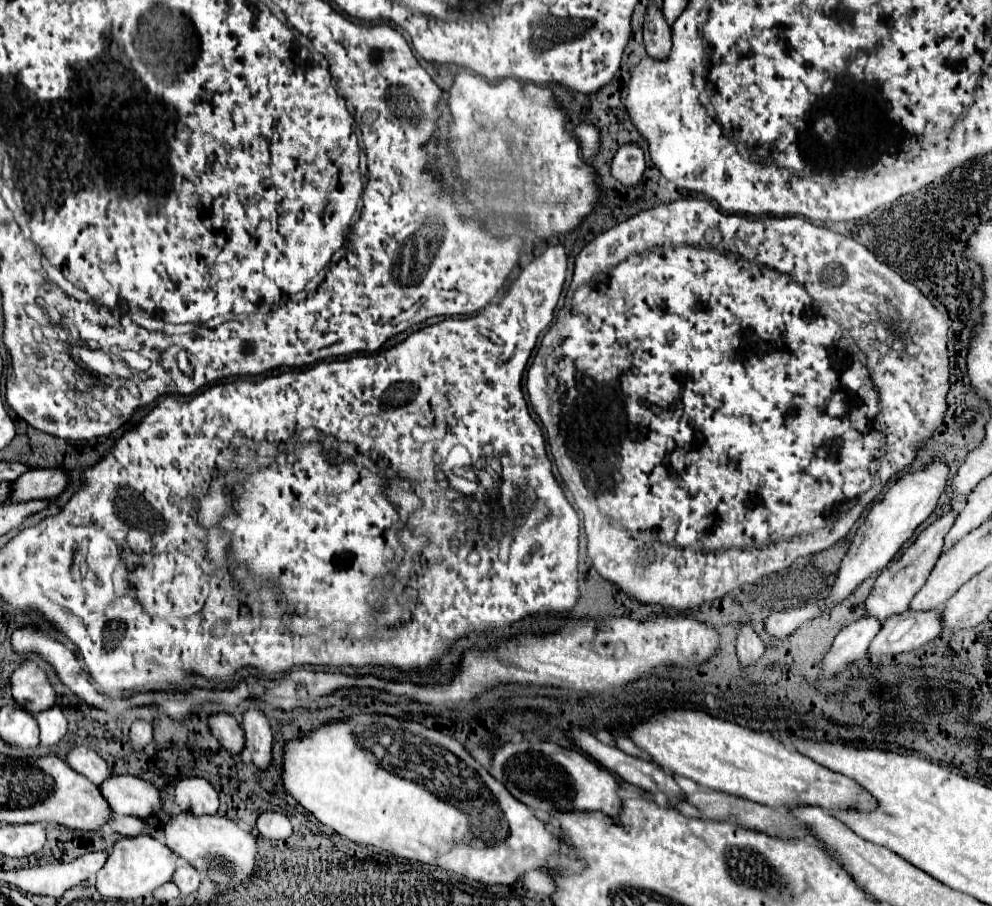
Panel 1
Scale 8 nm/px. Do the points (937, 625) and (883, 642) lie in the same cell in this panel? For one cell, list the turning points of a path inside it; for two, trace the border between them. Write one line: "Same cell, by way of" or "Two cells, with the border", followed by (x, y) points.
Same cell, by way of (886, 649)

